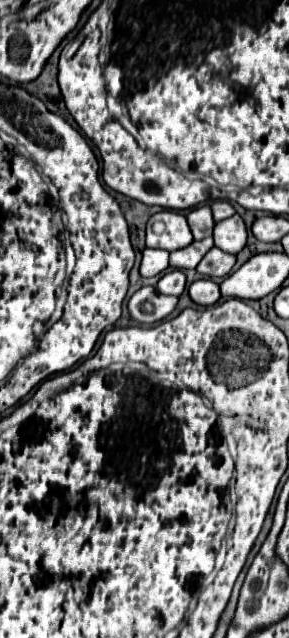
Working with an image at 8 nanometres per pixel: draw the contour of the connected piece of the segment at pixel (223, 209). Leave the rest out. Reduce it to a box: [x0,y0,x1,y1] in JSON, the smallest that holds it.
[210,200,236,222]

